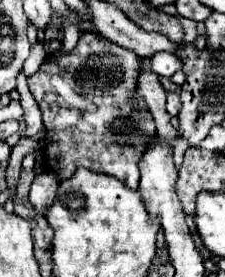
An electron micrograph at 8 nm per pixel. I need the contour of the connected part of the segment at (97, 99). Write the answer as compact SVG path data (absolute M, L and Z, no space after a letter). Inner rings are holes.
M83 33L79 37L77 47L71 53L63 53L63 49L55 51L47 57L47 61L39 67L39 71L29 77L31 95L35 97L41 113L43 123L47 129L45 139L45 155L47 163L51 167L57 167L57 175L61 179L67 179L67 175L73 175L77 167L89 167L93 171L109 173L131 189L139 187L139 159L145 151L145 145L149 137L153 137L155 123L145 107L145 101L139 97L139 103L129 103L129 91L137 89L137 67L139 57L131 51L125 51L123 47L117 47L115 43L109 43L107 39L99 39L91 33Z

